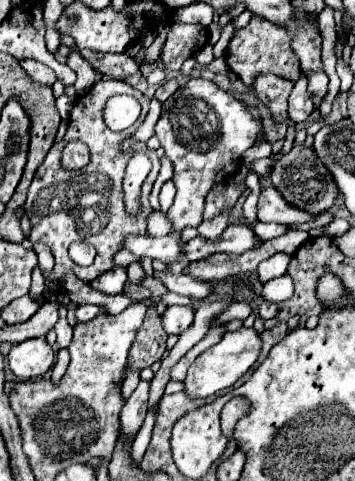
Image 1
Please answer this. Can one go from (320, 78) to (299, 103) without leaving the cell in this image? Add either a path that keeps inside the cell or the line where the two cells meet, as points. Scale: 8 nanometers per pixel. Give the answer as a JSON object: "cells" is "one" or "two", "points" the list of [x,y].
{"cells":"two","points":[[307,75],[307,89],[309,90],[309,95],[311,96],[312,102],[315,104],[315,108]]}

